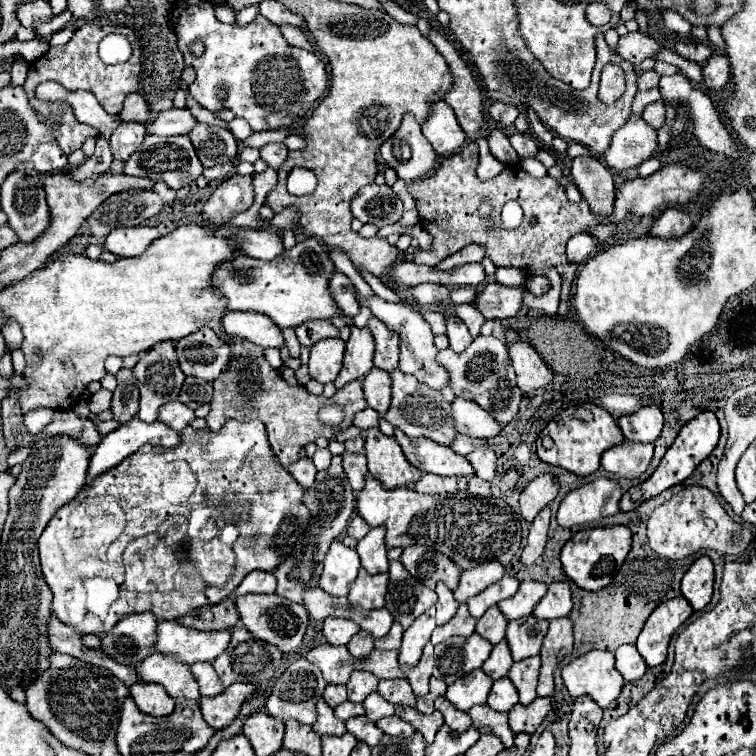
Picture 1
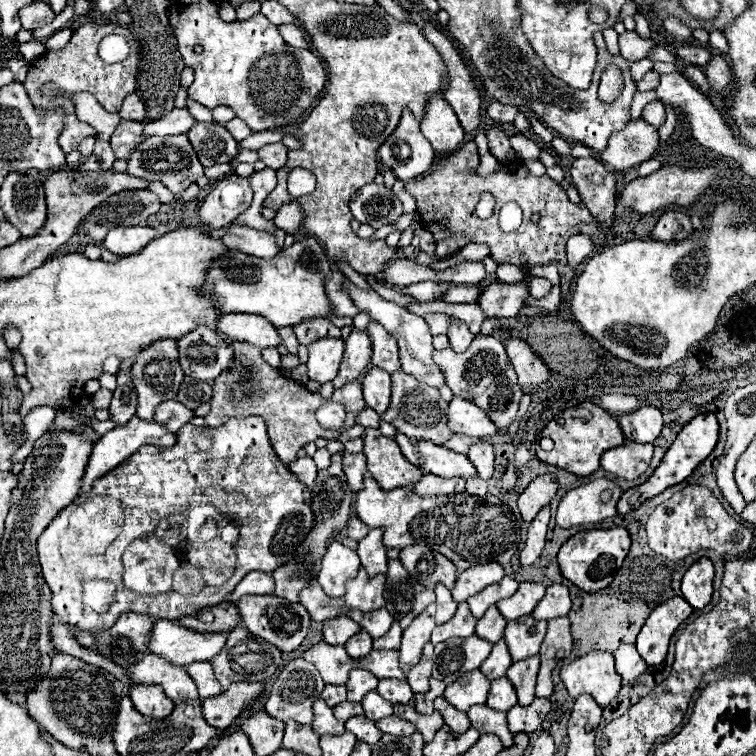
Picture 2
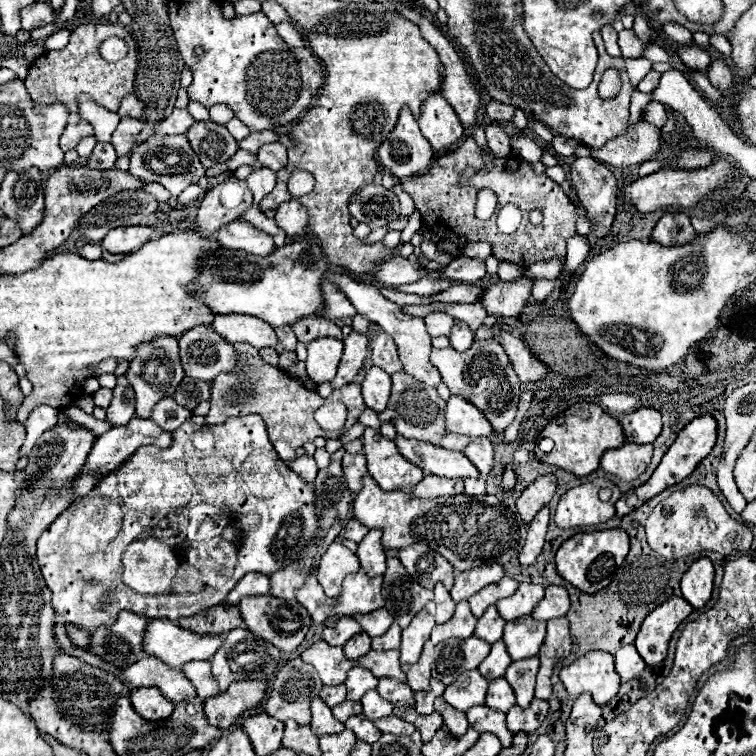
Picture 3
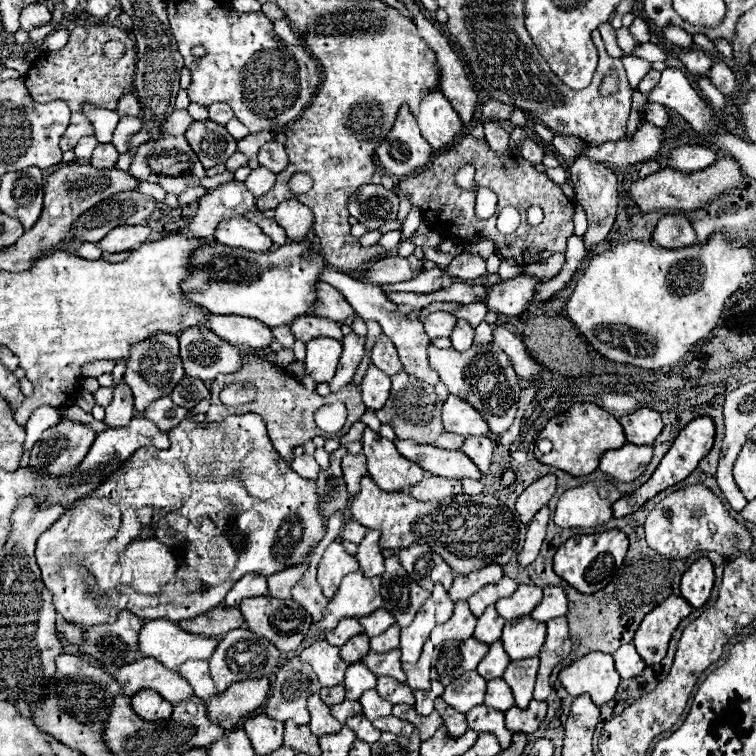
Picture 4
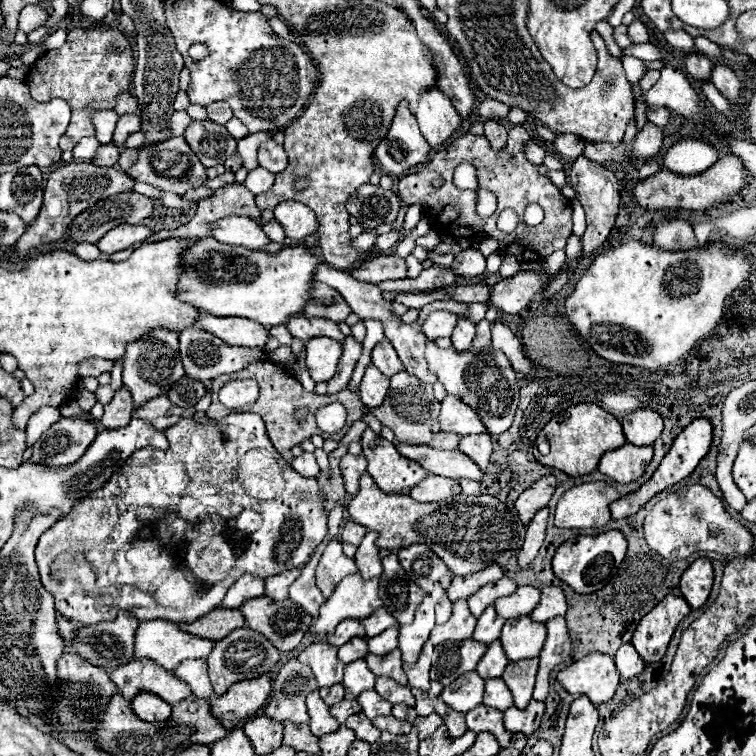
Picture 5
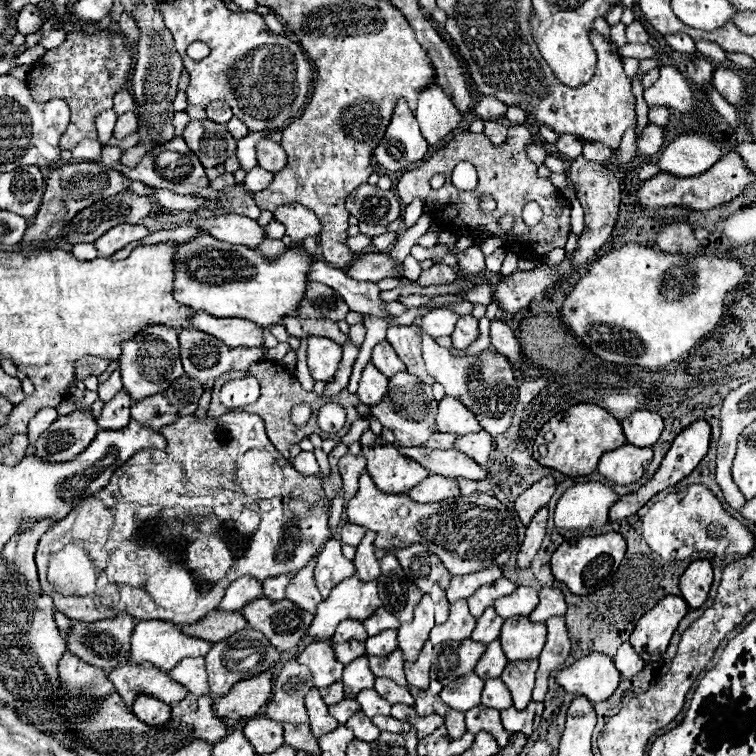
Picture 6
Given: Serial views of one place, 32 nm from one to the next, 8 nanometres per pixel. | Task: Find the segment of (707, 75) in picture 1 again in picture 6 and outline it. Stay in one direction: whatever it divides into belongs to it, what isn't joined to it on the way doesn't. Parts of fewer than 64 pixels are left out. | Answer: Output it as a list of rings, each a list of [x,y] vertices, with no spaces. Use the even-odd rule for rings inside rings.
[[[716,66],[714,76],[712,76],[712,86],[730,102],[730,104],[738,104],[742,100],[744,94],[744,82],[740,80],[740,76],[736,76],[732,70],[724,68],[724,66]]]

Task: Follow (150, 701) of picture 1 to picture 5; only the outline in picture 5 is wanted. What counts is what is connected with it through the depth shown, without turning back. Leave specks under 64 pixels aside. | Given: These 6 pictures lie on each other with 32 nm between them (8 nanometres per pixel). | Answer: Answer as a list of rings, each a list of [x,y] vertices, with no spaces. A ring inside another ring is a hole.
[[[140,692],[132,700],[132,710],[138,714],[138,718],[142,718],[146,722],[162,722],[162,720],[170,718],[172,706],[164,700],[160,700],[156,694]]]

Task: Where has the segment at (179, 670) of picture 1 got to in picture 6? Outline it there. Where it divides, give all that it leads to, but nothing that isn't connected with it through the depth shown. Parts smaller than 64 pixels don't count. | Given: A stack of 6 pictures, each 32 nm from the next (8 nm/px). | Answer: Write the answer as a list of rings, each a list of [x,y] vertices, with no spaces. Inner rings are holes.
[[[150,662],[120,666],[112,670],[108,678],[128,706],[132,706],[140,694],[160,698],[166,704],[176,704],[190,694],[182,684],[172,680],[168,672],[152,666]]]

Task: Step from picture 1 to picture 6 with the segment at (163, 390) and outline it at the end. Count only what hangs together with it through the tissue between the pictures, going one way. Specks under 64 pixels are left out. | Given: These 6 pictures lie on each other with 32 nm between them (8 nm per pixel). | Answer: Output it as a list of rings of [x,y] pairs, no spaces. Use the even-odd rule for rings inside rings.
[[[148,326],[142,334],[122,344],[120,356],[122,382],[134,402],[140,402],[152,394],[162,394],[168,386],[184,374],[182,362],[178,356],[178,332],[168,326]]]

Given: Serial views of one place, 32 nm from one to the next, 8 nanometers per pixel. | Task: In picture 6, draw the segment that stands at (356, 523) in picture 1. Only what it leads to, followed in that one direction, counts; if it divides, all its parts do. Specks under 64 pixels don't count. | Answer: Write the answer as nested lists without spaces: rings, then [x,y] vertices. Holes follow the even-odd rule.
[[[346,522],[346,524],[342,526],[342,530],[340,530],[340,540],[342,540],[344,544],[358,546],[364,534],[366,534],[366,528],[356,526],[356,524],[352,524],[352,522]]]

